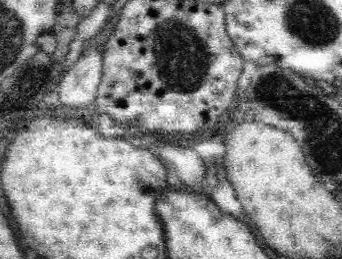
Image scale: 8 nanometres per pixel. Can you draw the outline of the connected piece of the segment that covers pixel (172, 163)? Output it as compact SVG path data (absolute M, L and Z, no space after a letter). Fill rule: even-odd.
M161 143L156 153L166 167L168 181L173 186L187 186L190 190L194 190L205 180L205 159L202 159L193 148Z

